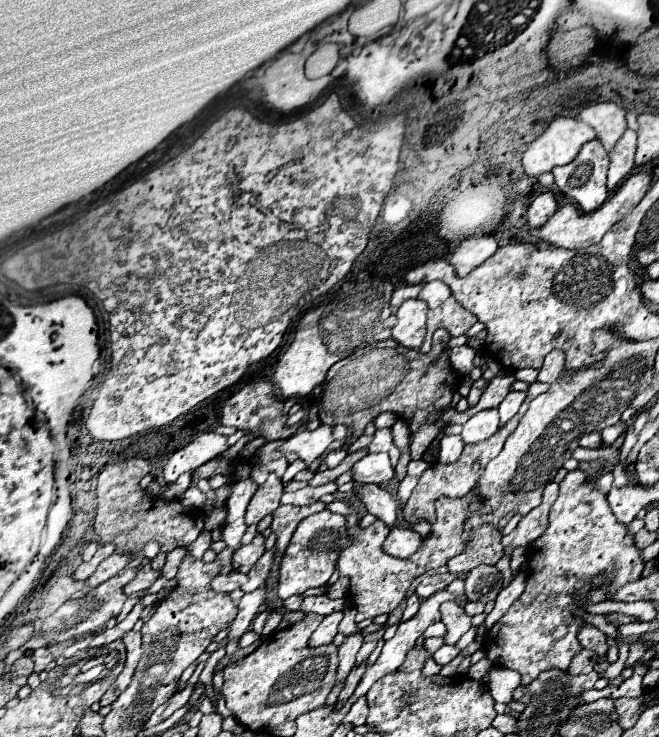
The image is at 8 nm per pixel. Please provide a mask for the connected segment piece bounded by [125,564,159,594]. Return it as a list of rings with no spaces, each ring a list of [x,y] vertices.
[[[145,564],[139,574],[135,576],[135,580],[131,580],[127,586],[125,586],[125,592],[127,594],[135,594],[135,592],[141,592],[141,590],[147,590],[155,580],[159,578],[159,570],[153,570],[151,564]]]

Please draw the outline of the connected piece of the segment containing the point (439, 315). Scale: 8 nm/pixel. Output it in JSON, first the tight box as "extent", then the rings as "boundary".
{"extent":[421,296,477,352],"boundary":[[[449,296],[439,308],[429,310],[427,316],[427,336],[425,342],[421,346],[421,352],[429,352],[431,350],[431,336],[437,328],[445,328],[449,330],[451,336],[461,336],[467,334],[467,330],[477,322],[477,316],[473,312],[469,312],[467,308],[463,308],[453,296]]]}

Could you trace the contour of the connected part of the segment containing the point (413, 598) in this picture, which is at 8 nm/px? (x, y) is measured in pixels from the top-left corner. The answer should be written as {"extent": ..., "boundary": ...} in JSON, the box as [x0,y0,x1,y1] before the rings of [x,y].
{"extent":[401,594,421,620],"boundary":[[[411,594],[411,596],[407,598],[407,608],[403,610],[403,618],[401,618],[401,620],[413,618],[413,616],[417,614],[417,610],[419,610],[419,604],[421,604],[421,600],[417,598],[417,594]]]}

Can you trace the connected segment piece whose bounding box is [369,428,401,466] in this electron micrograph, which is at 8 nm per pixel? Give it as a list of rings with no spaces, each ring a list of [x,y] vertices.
[[[383,428],[383,430],[377,430],[375,436],[373,436],[373,442],[369,444],[369,452],[371,454],[377,454],[377,452],[387,452],[391,456],[391,464],[395,466],[397,460],[399,460],[399,450],[395,448],[393,444],[393,436],[391,436],[391,428]]]

